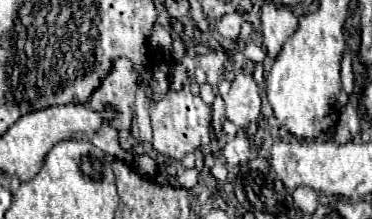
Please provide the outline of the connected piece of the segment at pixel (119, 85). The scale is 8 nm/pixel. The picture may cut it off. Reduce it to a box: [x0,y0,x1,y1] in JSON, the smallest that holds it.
[91,59,137,151]

